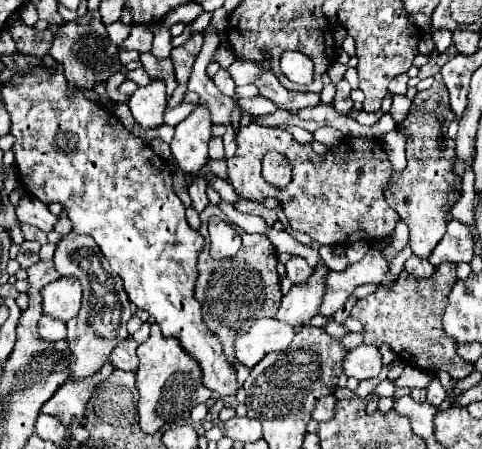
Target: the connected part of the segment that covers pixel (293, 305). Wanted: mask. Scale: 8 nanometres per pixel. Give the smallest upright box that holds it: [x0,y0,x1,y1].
[275,263,329,329]

